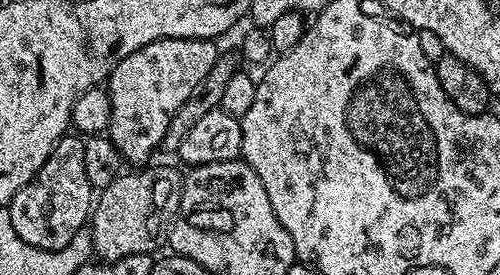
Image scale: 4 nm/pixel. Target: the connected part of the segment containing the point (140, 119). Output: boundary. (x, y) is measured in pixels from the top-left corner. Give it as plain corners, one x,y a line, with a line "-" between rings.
160,38
127,56
107,79
110,122
107,137
126,163
145,164
165,141
165,133
179,108
195,92
195,84
211,72
219,57
218,43
208,38

